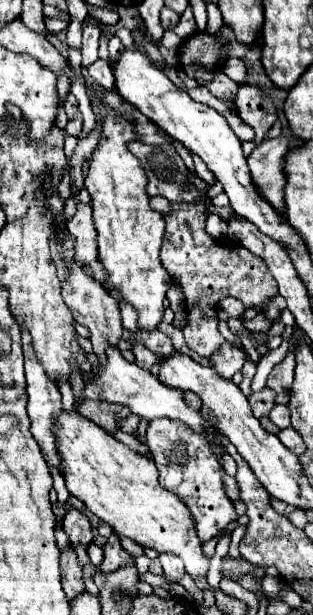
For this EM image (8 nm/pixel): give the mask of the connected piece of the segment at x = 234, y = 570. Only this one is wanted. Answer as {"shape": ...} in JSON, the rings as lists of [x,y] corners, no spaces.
{"shape":[[[224,557],[224,563],[222,563],[222,577],[226,579],[232,579],[232,581],[238,581],[240,577],[244,575],[252,575],[256,579],[256,583],[260,585],[260,593],[266,597],[266,593],[262,591],[262,579],[266,577],[266,571],[262,567],[256,567],[252,563],[248,563],[244,557]]]}

